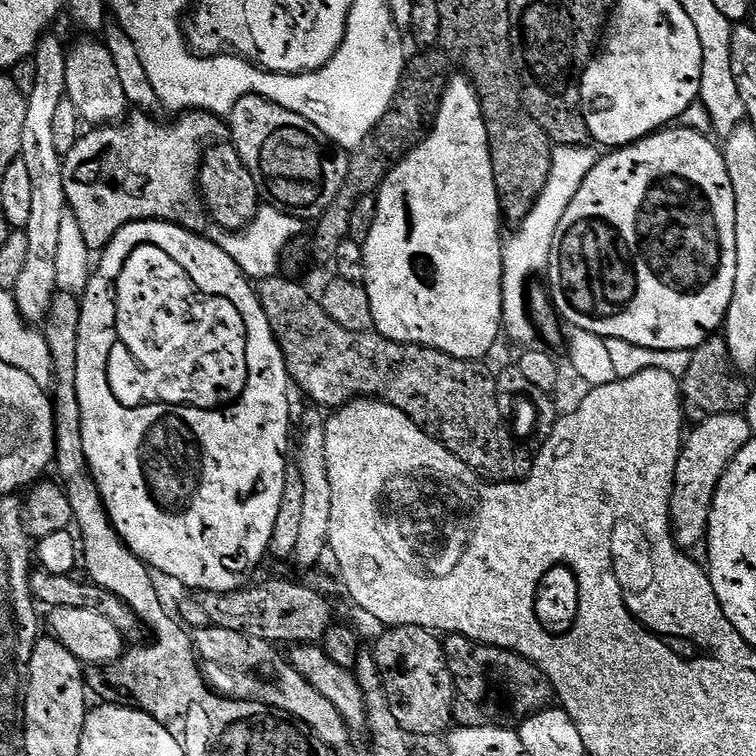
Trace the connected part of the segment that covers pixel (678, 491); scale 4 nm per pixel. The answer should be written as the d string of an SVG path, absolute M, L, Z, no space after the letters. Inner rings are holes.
M740 412L712 416L709 420L699 421L693 428L696 429L687 433L680 449L672 491L670 531L676 539L676 547L681 550L689 550L698 542L706 540L716 487L720 485L724 471L728 469L738 450L742 450L742 446L746 446L754 438L750 422Z

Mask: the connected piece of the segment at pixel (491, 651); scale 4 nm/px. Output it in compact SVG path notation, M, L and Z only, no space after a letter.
M445 635L442 640L449 672L455 680L456 694L459 700L455 709L455 719L461 725L478 728L481 726L519 726L523 720L541 712L553 703L552 683L537 664L531 664L525 656L519 656L505 648L495 648L489 644L480 644L465 636Z

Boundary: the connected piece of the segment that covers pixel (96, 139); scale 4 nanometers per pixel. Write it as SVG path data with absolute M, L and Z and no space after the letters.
M191 111L187 114L180 114L175 117L169 128L159 128L154 121L151 120L151 115L136 114L138 116L125 119L119 126L96 126L91 130L85 131L83 135L77 139L74 150L70 150L68 156L63 157L64 161L64 194L68 199L67 211L78 222L78 230L82 230L82 238L86 242L86 246L93 253L99 254L104 251L105 246L114 238L114 234L118 234L118 230L122 226L126 226L130 222L138 222L139 220L169 220L171 224L182 226L191 232L201 234L207 233L210 228L210 217L205 209L203 199L198 191L198 169L200 161L204 159L206 151L206 143L208 132L224 132L226 128L225 121L219 116L214 116L210 112Z

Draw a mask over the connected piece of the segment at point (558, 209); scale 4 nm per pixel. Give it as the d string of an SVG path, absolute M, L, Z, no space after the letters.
M560 146L555 149L552 158L552 172L548 175L546 186L540 191L536 205L528 211L524 220L519 221L517 228L520 229L513 234L512 241L509 244L507 241L503 245L505 273L532 272L535 268L542 267L547 260L549 263L562 218L574 194L578 194L586 174L590 174L590 170L596 165L597 159L597 149L592 146Z

